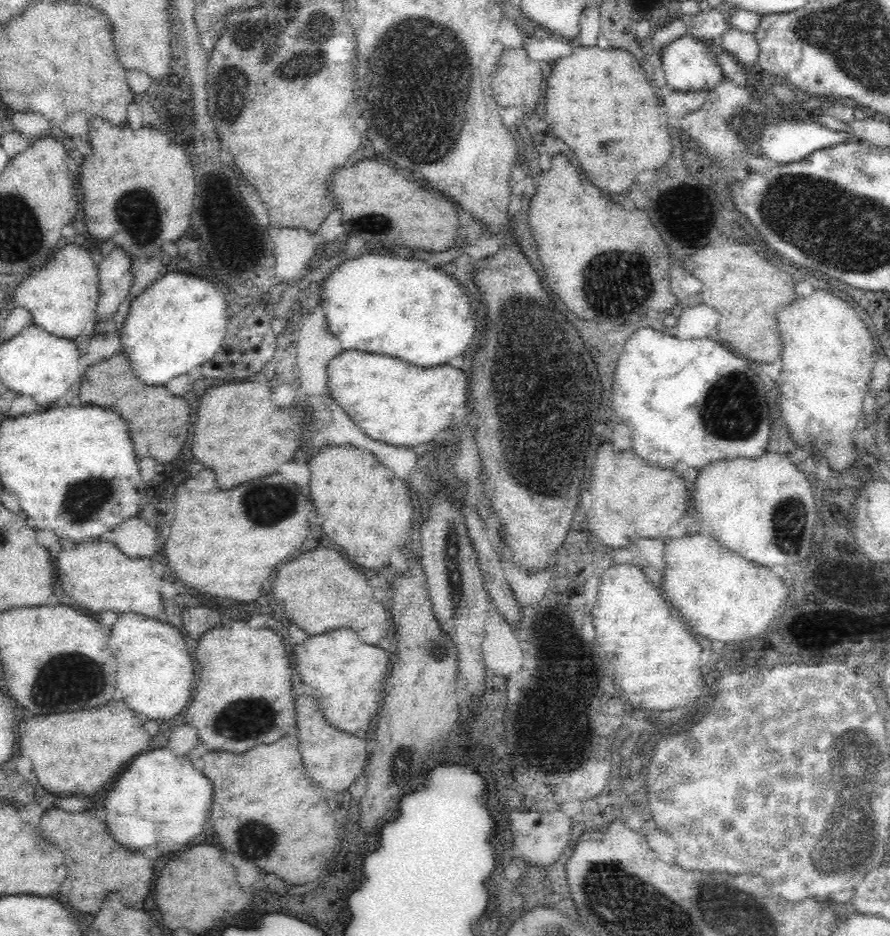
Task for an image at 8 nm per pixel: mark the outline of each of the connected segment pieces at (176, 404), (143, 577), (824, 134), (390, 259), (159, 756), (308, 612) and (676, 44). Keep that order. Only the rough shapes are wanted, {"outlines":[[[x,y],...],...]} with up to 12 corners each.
{"outlines":[[[124,353],[87,368],[80,400],[116,410],[140,458],[170,462],[188,404]],[[107,538],[56,554],[62,592],[94,612],[157,619],[150,558]],[[814,118],[772,119],[755,148],[780,163],[857,136],[830,130]],[[368,252],[320,283],[343,350],[446,364],[472,346],[464,287]],[[168,748],[104,794],[108,832],[158,859],[200,834],[211,784]],[[340,550],[280,566],[274,596],[306,634],[392,632],[385,604]],[[686,34],[660,65],[675,92],[710,94],[725,76],[708,42]]]}

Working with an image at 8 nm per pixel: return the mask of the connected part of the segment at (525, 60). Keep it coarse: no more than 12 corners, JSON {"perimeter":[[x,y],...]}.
{"perimeter":[[524,47],[506,48],[496,63],[498,106],[531,111],[541,99],[540,62]]}

